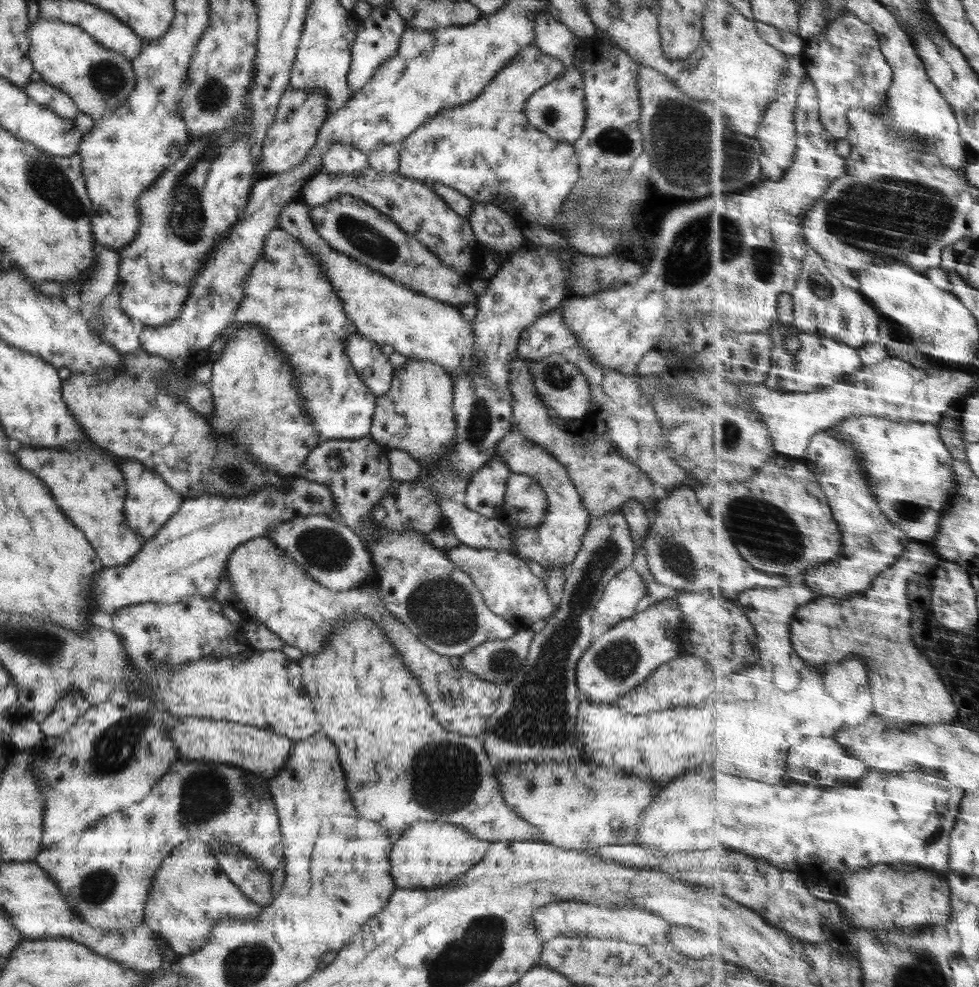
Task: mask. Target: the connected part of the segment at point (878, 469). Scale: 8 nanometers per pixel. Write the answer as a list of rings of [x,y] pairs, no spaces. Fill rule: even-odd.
[[[884,415],[849,416],[831,429],[838,439],[849,443],[864,462],[867,482],[878,498],[878,505],[897,528],[911,540],[932,542],[941,534],[944,512],[956,495],[952,453],[935,423],[895,421]]]

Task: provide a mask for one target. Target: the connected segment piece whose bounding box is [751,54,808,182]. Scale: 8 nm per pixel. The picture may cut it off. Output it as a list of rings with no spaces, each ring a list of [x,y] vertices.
[[[801,54],[792,56],[792,62],[789,63],[789,74],[785,76],[785,84],[781,86],[781,94],[777,95],[769,105],[769,110],[765,112],[765,118],[761,122],[757,134],[751,136],[756,139],[761,147],[761,153],[768,157],[769,164],[761,164],[761,174],[765,179],[771,182],[777,182],[789,169],[796,157],[797,150],[797,131],[796,131],[796,113],[798,107],[799,89],[803,79],[807,77],[804,62]]]

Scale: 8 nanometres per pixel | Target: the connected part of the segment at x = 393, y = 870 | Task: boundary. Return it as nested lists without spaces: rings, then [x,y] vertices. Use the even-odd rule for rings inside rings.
[[[416,821],[395,840],[389,854],[390,875],[395,887],[431,889],[445,885],[469,870],[485,854],[489,841],[477,840],[457,824]]]

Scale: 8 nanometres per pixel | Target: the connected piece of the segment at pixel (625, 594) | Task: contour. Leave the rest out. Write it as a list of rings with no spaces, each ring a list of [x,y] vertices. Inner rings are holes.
[[[629,568],[619,571],[608,580],[601,600],[597,602],[590,620],[611,627],[636,613],[639,600],[645,596],[642,577]]]

